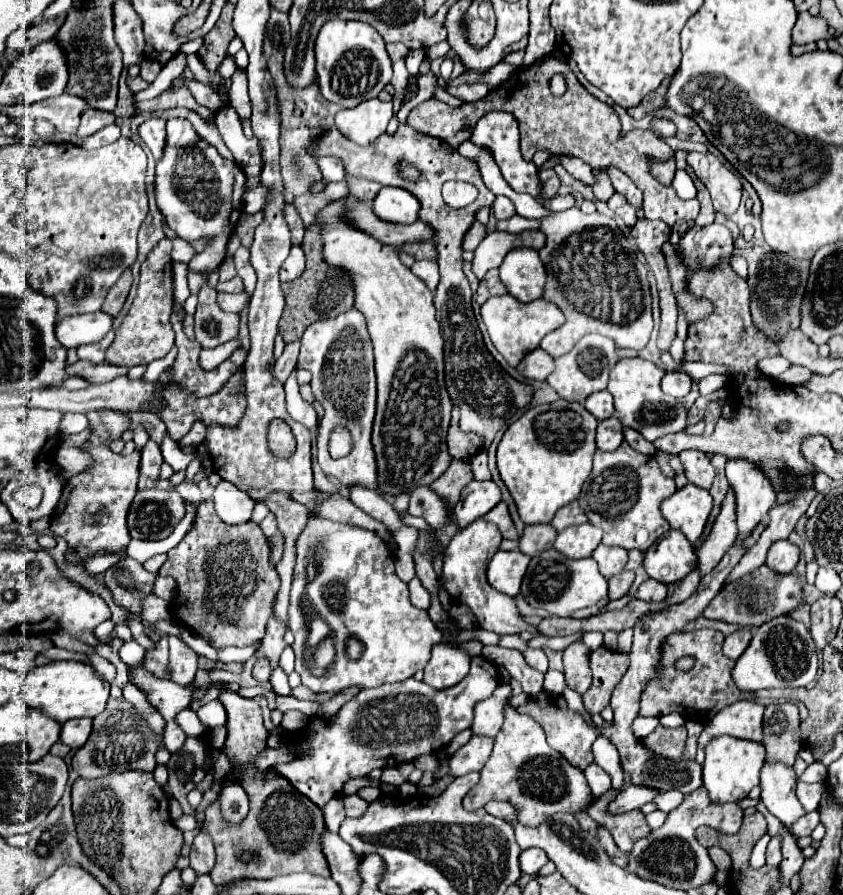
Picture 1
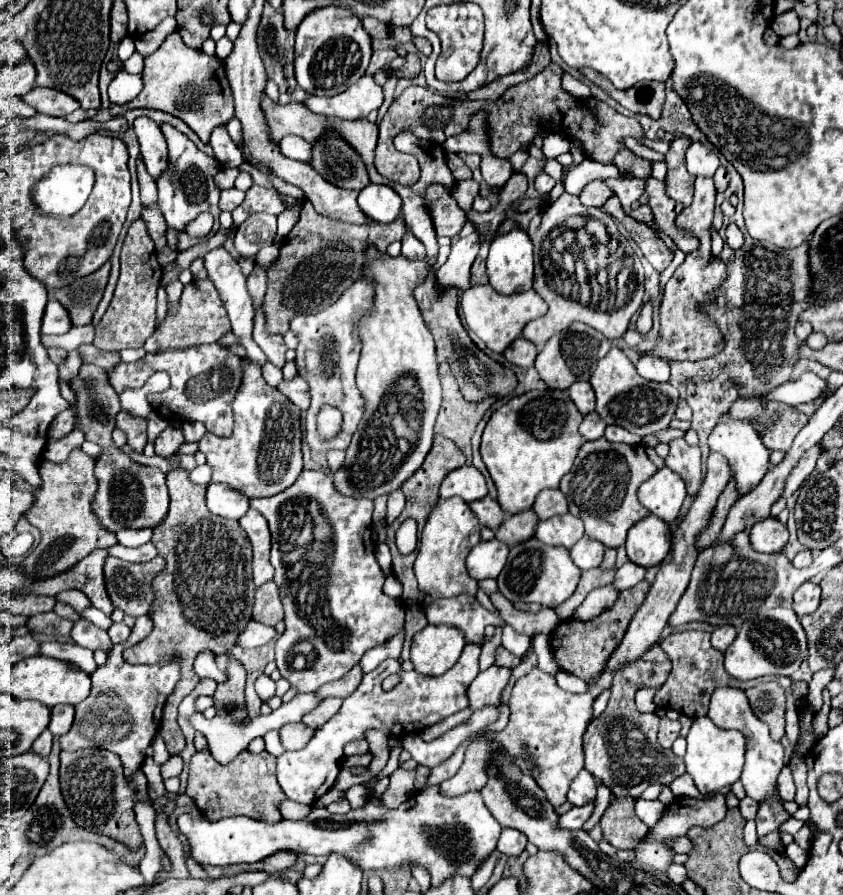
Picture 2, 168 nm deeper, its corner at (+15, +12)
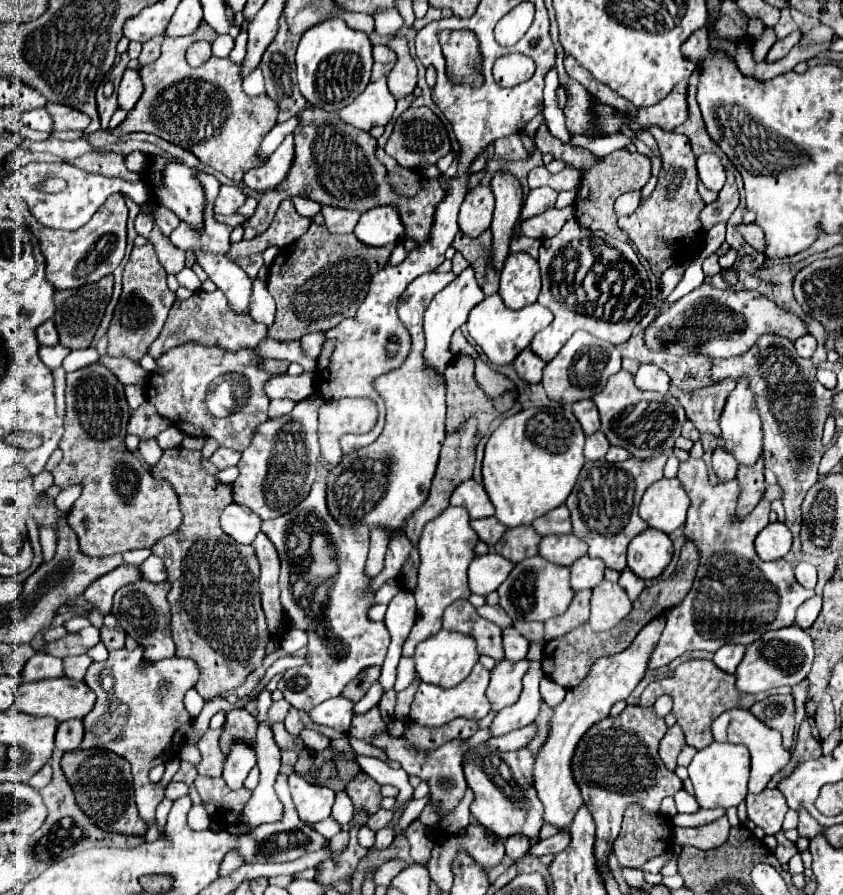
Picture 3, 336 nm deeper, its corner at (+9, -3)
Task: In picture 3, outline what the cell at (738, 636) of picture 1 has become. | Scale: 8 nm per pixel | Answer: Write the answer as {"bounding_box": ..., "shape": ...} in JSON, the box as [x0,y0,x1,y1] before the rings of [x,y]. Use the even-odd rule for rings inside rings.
{"bounding_box":[714,645,746,673],"shape":[[[722,645],[722,649],[714,653],[714,663],[726,673],[734,673],[744,657],[744,651],[746,651],[744,645]]]}

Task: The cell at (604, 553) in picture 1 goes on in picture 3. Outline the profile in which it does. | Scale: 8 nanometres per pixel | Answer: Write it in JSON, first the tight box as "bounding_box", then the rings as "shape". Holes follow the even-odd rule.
{"bounding_box":[570,555,606,591],"shape":[[[588,555],[578,559],[574,565],[570,565],[570,573],[572,573],[570,583],[572,583],[574,591],[594,589],[604,579],[604,569],[606,569],[606,565],[602,563],[602,559],[588,557]]]}

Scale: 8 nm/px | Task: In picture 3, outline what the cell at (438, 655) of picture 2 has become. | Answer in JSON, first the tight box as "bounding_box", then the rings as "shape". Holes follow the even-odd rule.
{"bounding_box":[414,629,480,689],"shape":[[[442,629],[436,635],[432,635],[430,639],[418,643],[414,661],[416,661],[416,671],[424,683],[432,683],[432,685],[438,685],[442,689],[450,689],[468,677],[472,667],[478,663],[478,657],[480,655],[476,651],[474,639],[470,639],[468,635],[456,633],[456,631],[444,631]]]}

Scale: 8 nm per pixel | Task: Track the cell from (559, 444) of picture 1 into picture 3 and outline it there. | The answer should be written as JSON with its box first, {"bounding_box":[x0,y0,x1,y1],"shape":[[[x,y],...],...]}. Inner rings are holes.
{"bounding_box":[482,407,586,527],"shape":[[[530,407],[504,419],[490,435],[482,463],[484,489],[496,507],[496,519],[500,523],[520,521],[504,523],[506,527],[530,525],[540,515],[562,505],[584,467],[584,439],[586,435],[570,407],[560,411]]]}

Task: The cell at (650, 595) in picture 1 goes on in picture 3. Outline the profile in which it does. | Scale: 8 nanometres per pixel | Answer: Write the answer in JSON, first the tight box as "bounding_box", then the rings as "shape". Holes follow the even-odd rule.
{"bounding_box":[620,569,646,601],"shape":[[[624,569],[622,571],[622,575],[620,575],[620,587],[628,593],[628,597],[632,599],[632,601],[636,601],[638,597],[640,597],[640,593],[642,593],[642,589],[646,587],[644,585],[644,581],[642,579],[638,579],[638,575],[634,575],[630,569]]]}

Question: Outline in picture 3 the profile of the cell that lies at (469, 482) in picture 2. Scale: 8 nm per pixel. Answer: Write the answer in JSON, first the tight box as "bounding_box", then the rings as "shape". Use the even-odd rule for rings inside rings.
{"bounding_box":[450,479,494,519],"shape":[[[468,479],[454,489],[450,497],[450,505],[466,507],[470,513],[470,519],[482,519],[482,517],[494,515],[494,505],[488,499],[488,493],[474,479]]]}

